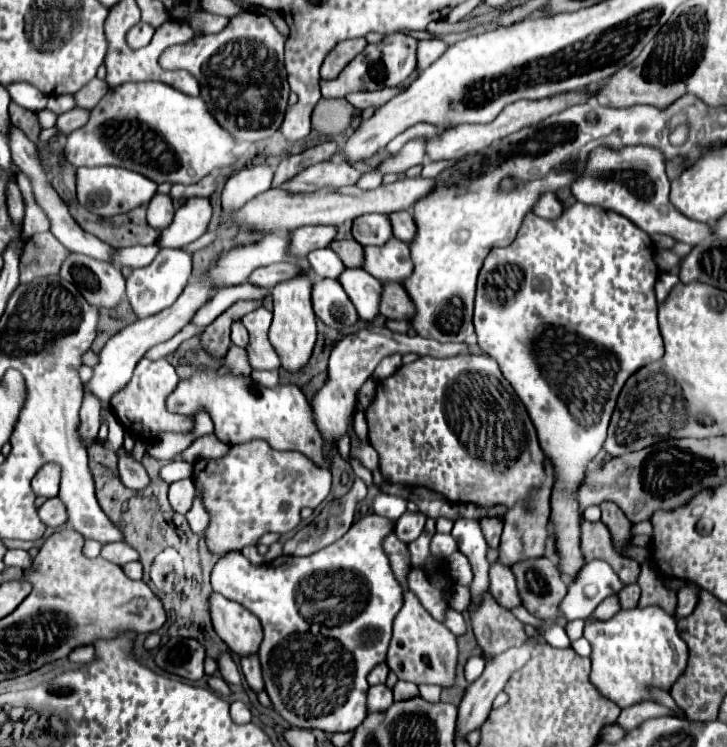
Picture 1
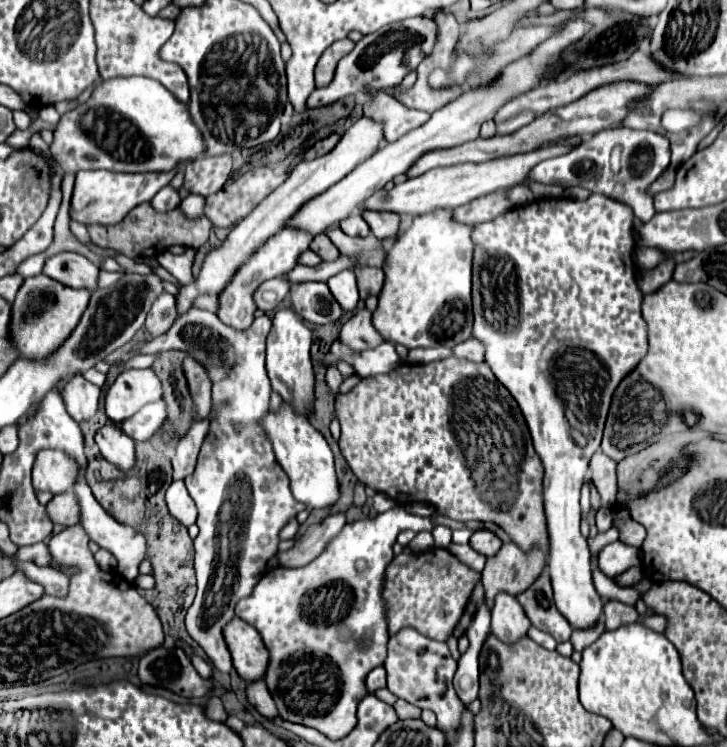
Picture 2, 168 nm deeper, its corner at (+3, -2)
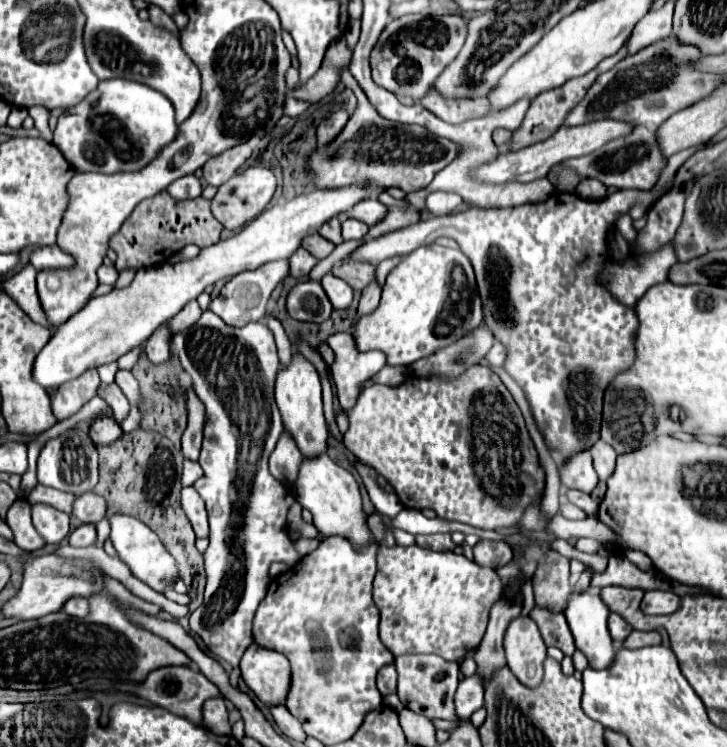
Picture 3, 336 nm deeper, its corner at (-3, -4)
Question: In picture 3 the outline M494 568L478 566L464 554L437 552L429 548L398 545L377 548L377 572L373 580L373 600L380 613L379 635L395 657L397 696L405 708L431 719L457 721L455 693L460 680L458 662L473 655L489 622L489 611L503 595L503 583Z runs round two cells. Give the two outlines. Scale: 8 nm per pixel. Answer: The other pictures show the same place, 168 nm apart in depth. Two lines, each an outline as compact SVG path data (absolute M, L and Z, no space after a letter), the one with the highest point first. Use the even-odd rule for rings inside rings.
M398 545L377 548L373 600L380 613L379 635L394 657L436 654L460 662L473 655L489 622L489 611L503 595L503 583L494 568L478 566L464 554Z
M405 654L395 657L394 665L397 668L397 696L405 708L431 719L458 722L454 704L460 680L457 662L445 660L436 654Z

